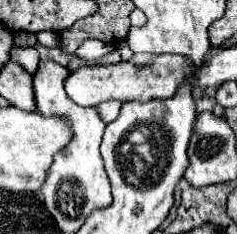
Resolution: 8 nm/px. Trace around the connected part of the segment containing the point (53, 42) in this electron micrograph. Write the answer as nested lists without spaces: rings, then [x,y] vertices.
[[[42,31],[36,35],[38,43],[42,43],[44,47],[58,47],[60,43],[60,33],[54,33],[54,31]]]

